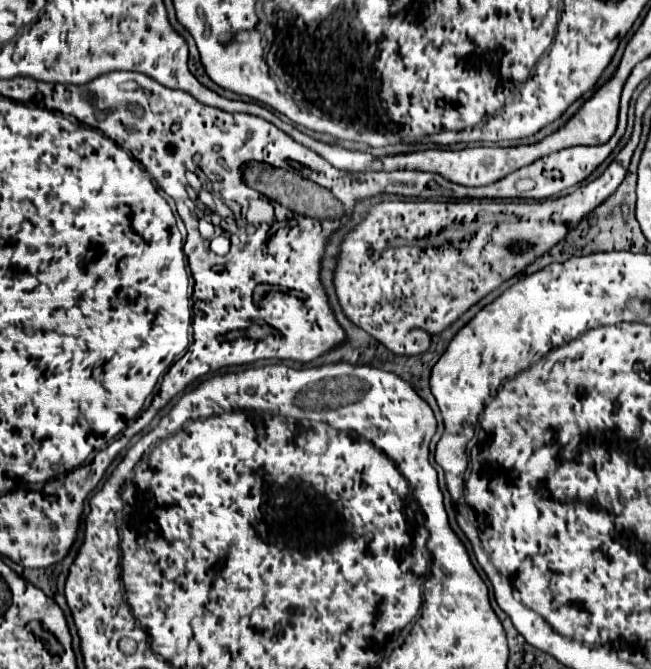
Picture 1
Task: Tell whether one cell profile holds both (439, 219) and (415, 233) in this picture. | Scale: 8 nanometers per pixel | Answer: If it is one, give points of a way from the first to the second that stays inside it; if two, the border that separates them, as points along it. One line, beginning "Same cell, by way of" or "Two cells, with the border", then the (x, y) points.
Same cell, by way of (414, 227)

